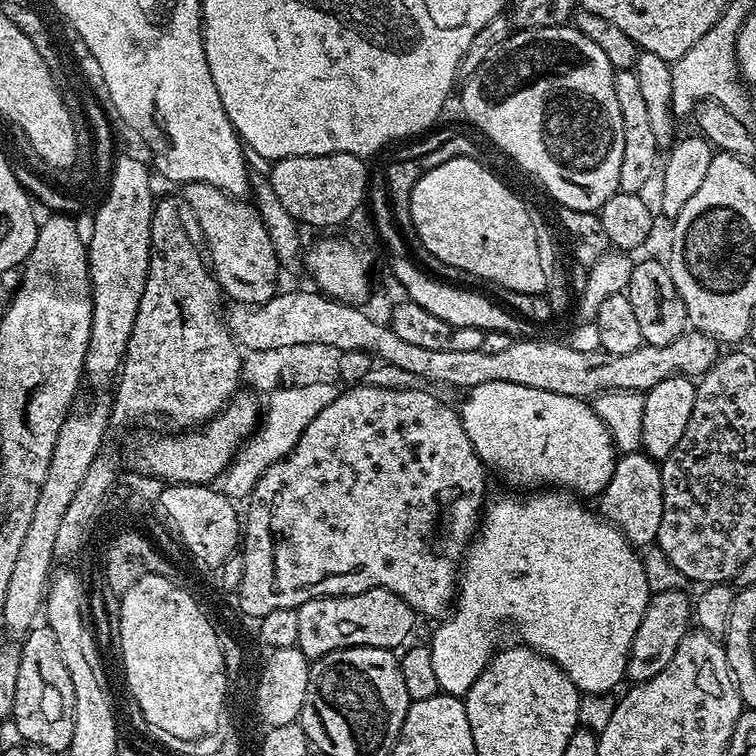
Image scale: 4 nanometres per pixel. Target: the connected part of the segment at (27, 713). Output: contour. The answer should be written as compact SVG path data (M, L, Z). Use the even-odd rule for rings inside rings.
M36 626L23 637L20 644L22 666L18 666L18 691L14 693L14 710L11 723L16 723L16 732L21 741L38 746L47 746L58 754L67 753L70 742L74 738L74 686L70 686L70 673L62 662L62 654L58 654L58 642L54 638L54 630L47 626Z

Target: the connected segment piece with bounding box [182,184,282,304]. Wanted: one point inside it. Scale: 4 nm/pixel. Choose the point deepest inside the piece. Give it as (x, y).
(241, 257)

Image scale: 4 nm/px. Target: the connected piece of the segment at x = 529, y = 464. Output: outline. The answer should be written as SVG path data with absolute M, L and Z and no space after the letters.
M482 382L482 386L467 389L465 396L468 397L459 401L458 411L466 438L470 438L476 457L485 469L492 471L493 468L512 487L509 489L557 488L580 498L596 498L603 492L606 482L610 482L618 453L608 428L587 399L554 394L550 390L534 390L534 386L518 386L514 382Z

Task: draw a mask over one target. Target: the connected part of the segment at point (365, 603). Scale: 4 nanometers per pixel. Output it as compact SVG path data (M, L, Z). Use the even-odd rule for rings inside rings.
M385 588L366 590L353 596L321 596L318 600L307 600L296 609L298 614L298 642L296 647L309 661L330 654L339 648L386 648L396 650L405 643L404 639L412 632L412 623L418 620L417 613L398 594Z

